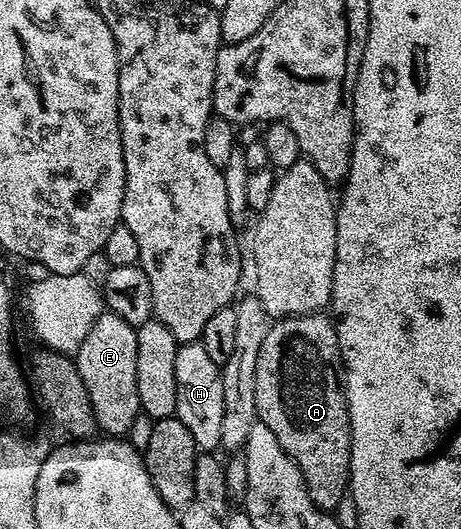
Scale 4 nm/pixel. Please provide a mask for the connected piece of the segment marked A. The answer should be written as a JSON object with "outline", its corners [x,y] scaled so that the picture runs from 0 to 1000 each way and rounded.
{"outline":[[[698,588],[597,605],[564,650],[564,671],[555,677],[560,796],[599,822],[599,837],[616,845],[664,907],[664,926],[677,951],[701,966],[725,966],[738,943],[755,932],[759,915],[759,779],[738,718],[740,688],[725,607]]]}

